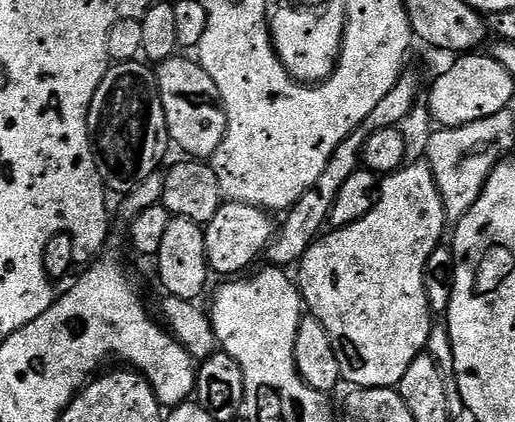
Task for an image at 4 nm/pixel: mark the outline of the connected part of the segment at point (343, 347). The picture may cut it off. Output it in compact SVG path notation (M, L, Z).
M406 162L405 166L399 168L399 170L384 176L379 183L377 204L371 209L371 213L367 213L367 217L363 217L351 225L330 230L328 233L314 239L299 264L299 270L301 270L299 288L304 306L307 308L308 314L312 318L318 319L323 325L323 329L327 329L327 337L331 337L331 345L335 349L335 358L339 361L342 380L346 384L353 383L349 385L357 389L363 387L396 388L400 384L403 373L407 373L407 365L411 365L411 361L415 361L415 357L428 348L429 333L435 326L434 320L431 318L427 293L425 292L425 270L431 253L436 247L442 246L443 239L441 239L441 234L445 230L447 231L447 224L445 222L445 210L443 209L441 194L435 185L435 177L431 173L428 162L420 162Z

